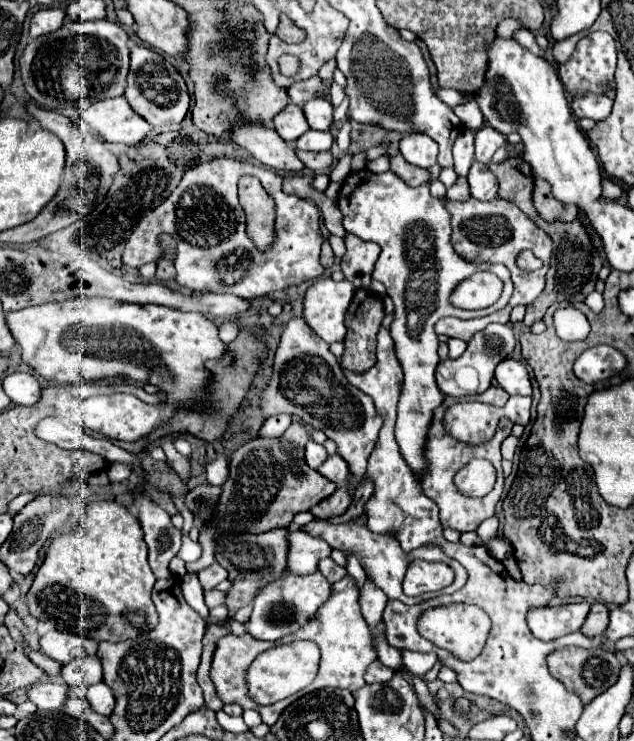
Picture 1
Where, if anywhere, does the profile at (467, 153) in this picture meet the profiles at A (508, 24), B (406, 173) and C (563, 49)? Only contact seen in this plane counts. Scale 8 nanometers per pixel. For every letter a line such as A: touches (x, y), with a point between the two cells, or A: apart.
A: apart
B: apart
C: apart

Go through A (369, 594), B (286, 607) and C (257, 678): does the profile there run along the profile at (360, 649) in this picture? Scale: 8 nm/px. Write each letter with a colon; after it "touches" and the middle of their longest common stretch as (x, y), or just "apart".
A: touches (362, 614)
B: touches (322, 604)
C: touches (319, 663)

